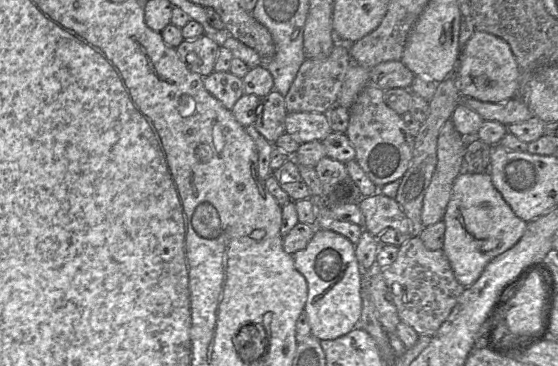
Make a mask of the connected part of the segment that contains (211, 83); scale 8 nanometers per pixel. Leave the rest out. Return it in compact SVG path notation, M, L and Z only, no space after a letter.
M215 70L205 76L203 82L205 88L230 110L244 94L242 78L230 71Z

